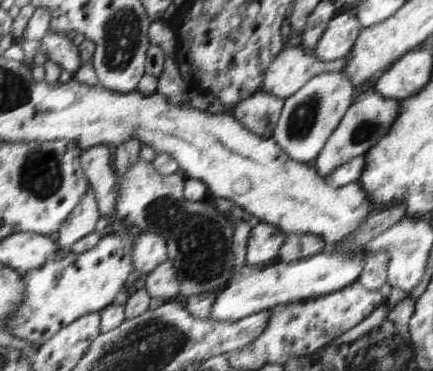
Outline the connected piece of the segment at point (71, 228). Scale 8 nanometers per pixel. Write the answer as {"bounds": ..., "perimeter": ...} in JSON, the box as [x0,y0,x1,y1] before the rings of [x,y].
{"bounds":[57,185,102,251],"perimeter":[[[92,185],[80,206],[70,216],[69,222],[59,231],[57,241],[61,244],[61,248],[69,251],[69,248],[78,244],[82,238],[96,232],[96,224],[100,222],[102,215],[98,195]]]}

